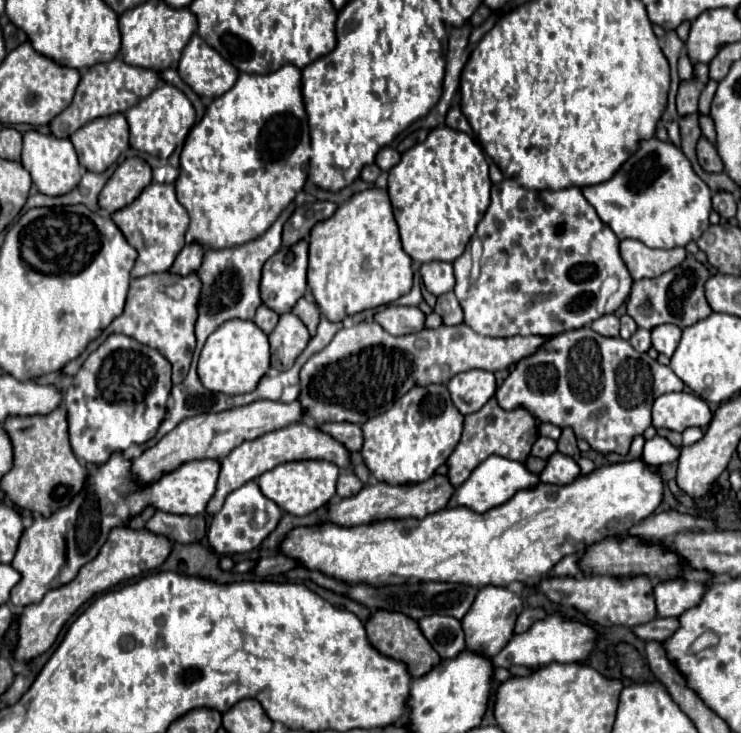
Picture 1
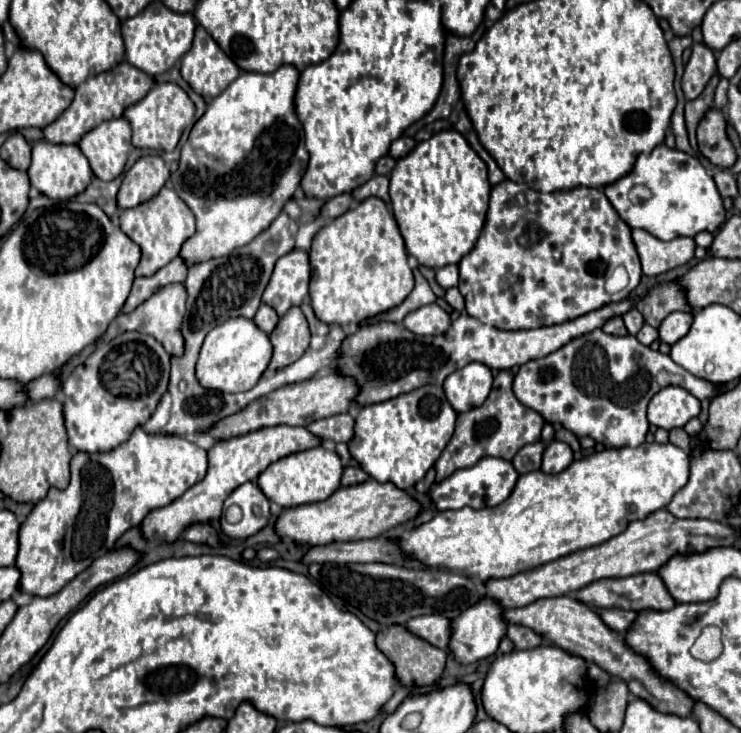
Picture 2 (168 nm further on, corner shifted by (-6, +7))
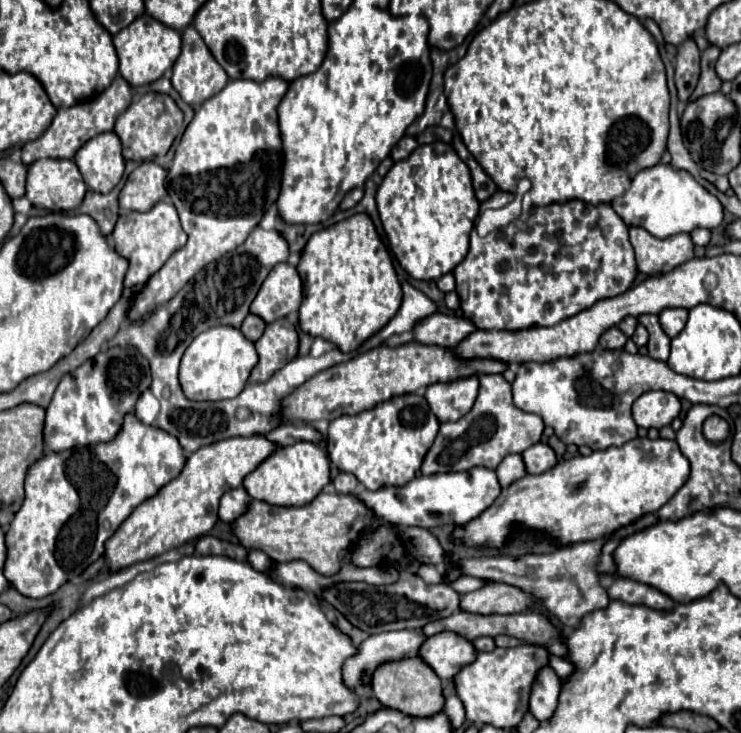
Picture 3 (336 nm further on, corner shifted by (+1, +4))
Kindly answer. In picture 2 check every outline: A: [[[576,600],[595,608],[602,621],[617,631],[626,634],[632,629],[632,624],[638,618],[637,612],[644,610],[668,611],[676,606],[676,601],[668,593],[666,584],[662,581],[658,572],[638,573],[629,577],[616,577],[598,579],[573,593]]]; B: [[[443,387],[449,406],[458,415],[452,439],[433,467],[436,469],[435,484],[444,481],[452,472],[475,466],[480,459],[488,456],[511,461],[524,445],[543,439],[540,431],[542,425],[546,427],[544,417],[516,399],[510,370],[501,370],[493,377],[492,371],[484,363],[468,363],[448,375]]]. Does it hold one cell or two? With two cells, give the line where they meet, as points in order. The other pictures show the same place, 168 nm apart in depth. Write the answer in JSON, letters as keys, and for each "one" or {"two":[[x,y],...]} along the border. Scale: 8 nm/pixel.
{"A":{"two":[[595,608],[622,608],[636,612]]},"B":{"two":[[493,377],[491,388],[483,402],[458,414]]}}

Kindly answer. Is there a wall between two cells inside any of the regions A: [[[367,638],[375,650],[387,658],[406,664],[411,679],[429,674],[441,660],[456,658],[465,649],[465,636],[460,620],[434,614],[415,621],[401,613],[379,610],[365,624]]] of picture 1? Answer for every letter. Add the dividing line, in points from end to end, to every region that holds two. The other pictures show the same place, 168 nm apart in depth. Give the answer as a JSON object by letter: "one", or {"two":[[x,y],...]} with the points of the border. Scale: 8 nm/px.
{"A":{"two":[[417,621],[417,626],[421,633],[441,659]]}}

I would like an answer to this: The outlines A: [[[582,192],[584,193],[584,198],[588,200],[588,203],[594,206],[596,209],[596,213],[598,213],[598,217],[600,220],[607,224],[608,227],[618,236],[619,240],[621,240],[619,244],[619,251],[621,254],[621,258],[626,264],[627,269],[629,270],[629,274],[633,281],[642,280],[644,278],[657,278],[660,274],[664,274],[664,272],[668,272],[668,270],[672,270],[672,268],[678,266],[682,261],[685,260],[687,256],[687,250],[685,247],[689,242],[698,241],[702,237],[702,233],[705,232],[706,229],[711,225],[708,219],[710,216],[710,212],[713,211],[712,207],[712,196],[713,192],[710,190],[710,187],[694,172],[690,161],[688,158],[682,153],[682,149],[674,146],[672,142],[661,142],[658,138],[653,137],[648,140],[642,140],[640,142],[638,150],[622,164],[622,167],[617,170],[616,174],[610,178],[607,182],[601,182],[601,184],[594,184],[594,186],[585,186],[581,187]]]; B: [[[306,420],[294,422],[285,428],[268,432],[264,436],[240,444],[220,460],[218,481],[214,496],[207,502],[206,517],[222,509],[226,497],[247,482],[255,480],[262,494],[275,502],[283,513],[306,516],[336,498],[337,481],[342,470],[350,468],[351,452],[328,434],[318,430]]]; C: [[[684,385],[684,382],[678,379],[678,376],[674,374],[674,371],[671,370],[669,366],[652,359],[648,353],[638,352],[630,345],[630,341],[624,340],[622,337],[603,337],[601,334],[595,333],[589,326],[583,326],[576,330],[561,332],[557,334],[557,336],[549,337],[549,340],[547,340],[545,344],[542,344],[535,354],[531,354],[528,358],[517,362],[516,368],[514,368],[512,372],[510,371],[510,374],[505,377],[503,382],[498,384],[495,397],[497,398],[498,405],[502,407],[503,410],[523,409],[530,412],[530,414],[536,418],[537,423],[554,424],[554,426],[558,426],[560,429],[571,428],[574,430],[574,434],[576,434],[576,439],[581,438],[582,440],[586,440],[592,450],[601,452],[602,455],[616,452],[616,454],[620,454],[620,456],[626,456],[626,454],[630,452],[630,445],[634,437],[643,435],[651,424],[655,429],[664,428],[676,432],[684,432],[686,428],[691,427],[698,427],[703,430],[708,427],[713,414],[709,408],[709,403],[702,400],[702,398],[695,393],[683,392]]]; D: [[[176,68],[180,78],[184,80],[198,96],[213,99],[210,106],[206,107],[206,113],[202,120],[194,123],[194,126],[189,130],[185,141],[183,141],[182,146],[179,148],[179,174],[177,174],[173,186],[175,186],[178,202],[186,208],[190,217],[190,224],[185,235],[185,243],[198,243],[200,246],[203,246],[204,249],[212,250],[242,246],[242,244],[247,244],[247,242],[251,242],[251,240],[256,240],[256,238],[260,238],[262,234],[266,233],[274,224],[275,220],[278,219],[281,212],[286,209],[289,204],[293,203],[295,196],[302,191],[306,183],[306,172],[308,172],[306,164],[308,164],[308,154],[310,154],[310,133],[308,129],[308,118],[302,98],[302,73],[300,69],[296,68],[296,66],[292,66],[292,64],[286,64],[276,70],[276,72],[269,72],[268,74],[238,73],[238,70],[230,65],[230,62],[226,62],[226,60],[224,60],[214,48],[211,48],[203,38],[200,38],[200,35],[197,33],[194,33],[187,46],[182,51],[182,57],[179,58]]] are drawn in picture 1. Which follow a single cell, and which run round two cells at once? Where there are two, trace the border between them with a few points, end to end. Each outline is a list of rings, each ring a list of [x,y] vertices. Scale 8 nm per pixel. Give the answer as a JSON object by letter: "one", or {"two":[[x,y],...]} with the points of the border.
{"A":{"two":[[621,241],[625,238],[633,238],[655,248],[684,247]]},"B":{"two":[[340,470],[332,461],[325,459],[298,459],[275,465],[264,471],[257,480]]},"C":{"two":[[682,391],[662,393],[652,403],[650,409],[651,423]]},"D":{"two":[[239,73],[234,83],[213,99]]}}

